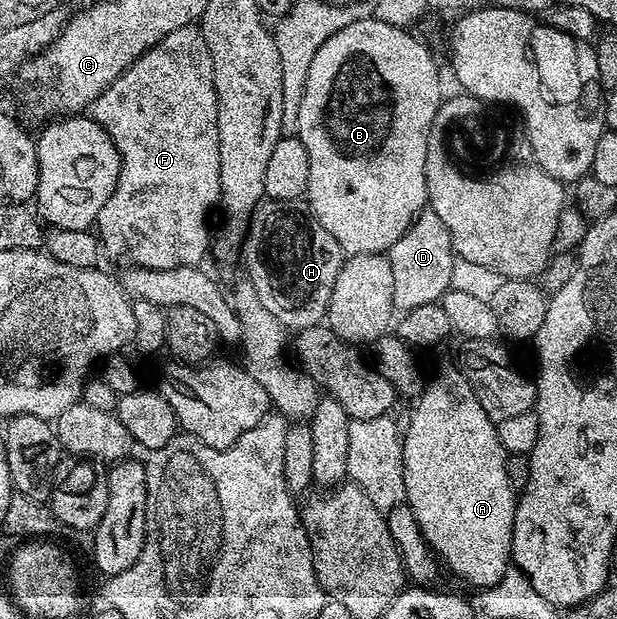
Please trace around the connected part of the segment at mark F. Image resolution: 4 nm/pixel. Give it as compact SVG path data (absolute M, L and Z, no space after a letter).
M198 26L181 28L172 34L168 34L157 44L148 49L133 66L126 69L116 82L112 82L96 98L92 105L92 119L109 134L116 150L120 154L122 169L120 178L104 206L100 210L96 221L96 235L100 241L103 253L115 256L118 260L127 260L127 265L136 268L151 268L152 270L172 270L173 268L193 268L201 265L202 259L208 256L208 249L212 244L212 232L206 229L206 219L210 216L210 207L219 203L221 194L220 184L220 140L217 137L218 99L216 98L216 86L214 85L214 71L212 70L212 58L208 54L208 46L202 37L202 29Z

